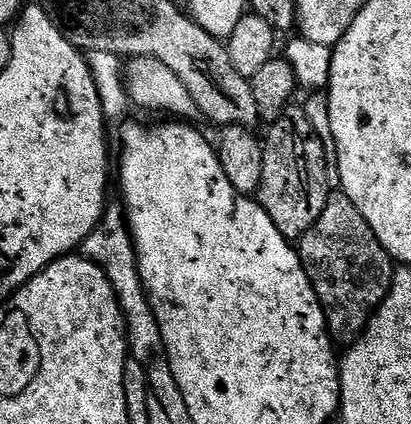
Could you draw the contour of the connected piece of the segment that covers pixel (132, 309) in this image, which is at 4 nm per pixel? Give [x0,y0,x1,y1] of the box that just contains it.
[82,203,161,365]

